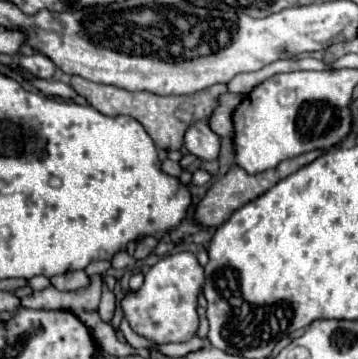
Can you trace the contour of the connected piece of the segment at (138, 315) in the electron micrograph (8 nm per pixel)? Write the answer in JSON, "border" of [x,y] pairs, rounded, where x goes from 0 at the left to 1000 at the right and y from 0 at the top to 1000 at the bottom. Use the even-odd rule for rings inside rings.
{"border":[[[508,699],[453,716],[402,766],[402,794],[385,816],[352,816],[341,833],[346,883],[363,911],[436,955],[497,955],[525,950],[553,916],[553,816],[570,799],[570,744],[553,733],[542,705]]]}

